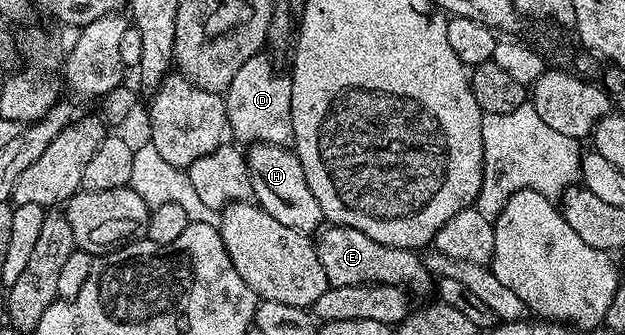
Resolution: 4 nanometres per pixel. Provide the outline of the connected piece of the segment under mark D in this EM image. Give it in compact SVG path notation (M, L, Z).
M266 53L255 54L229 83L225 91L227 103L227 125L230 133L240 138L240 143L264 142L274 146L287 146L295 137L291 119L291 97L293 88L286 73L278 74L275 66L266 58Z

